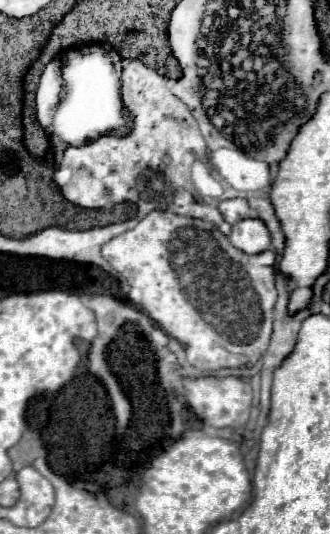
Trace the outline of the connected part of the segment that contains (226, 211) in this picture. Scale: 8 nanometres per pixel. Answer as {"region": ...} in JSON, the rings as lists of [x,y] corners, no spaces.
{"region":[[[232,198],[220,202],[220,212],[228,224],[236,224],[238,220],[244,220],[250,216],[250,206],[244,198]]]}

